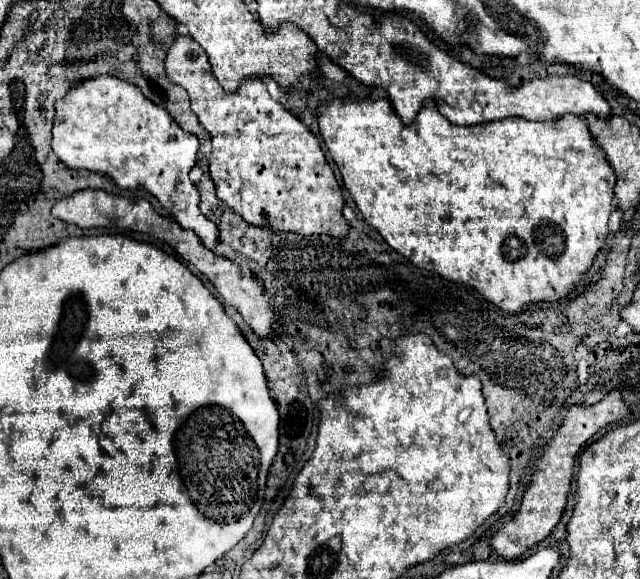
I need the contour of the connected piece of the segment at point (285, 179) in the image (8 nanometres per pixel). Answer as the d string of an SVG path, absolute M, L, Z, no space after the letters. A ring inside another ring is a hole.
M182 32L174 34L174 42L168 48L164 66L166 76L188 92L194 114L212 136L210 176L216 184L218 198L226 202L232 212L238 212L254 226L274 228L278 232L286 230L298 234L332 234L338 238L346 236L348 222L342 216L342 188L338 186L336 176L326 162L318 138L306 128L300 118L296 118L290 110L286 110L278 100L268 94L266 84L260 76L248 76L240 82L236 92L226 92L220 82L216 82L216 76L210 70L208 54L200 50L200 44L194 42L190 34Z

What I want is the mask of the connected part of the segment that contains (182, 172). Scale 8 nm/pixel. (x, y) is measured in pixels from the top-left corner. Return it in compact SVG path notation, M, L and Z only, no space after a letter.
M96 76L74 86L64 98L56 102L56 118L52 128L52 150L58 158L74 170L94 170L108 174L120 188L144 188L154 194L160 204L174 216L180 226L194 230L204 246L210 250L220 242L218 226L200 212L200 194L190 182L188 172L196 164L198 138L182 130L166 110L144 98L144 94L118 76Z

